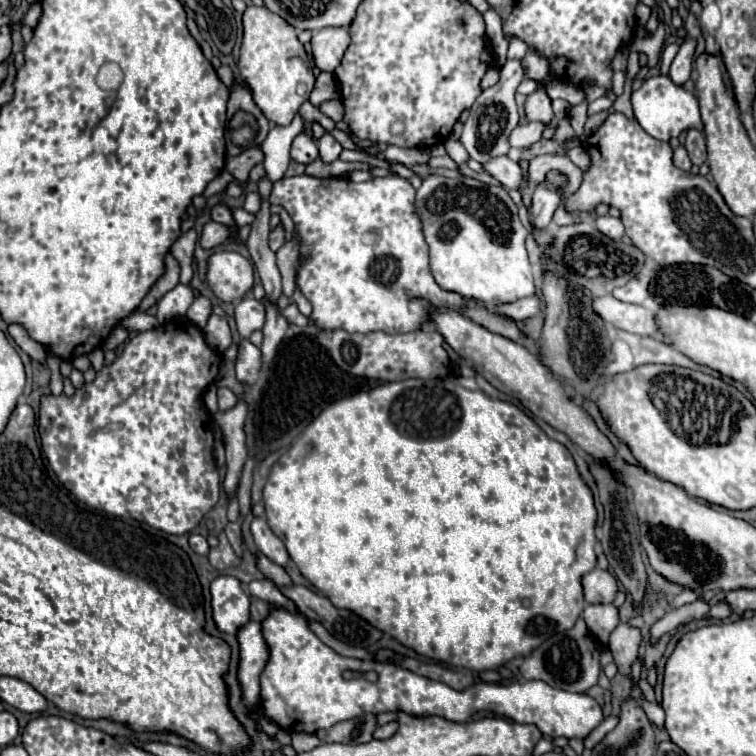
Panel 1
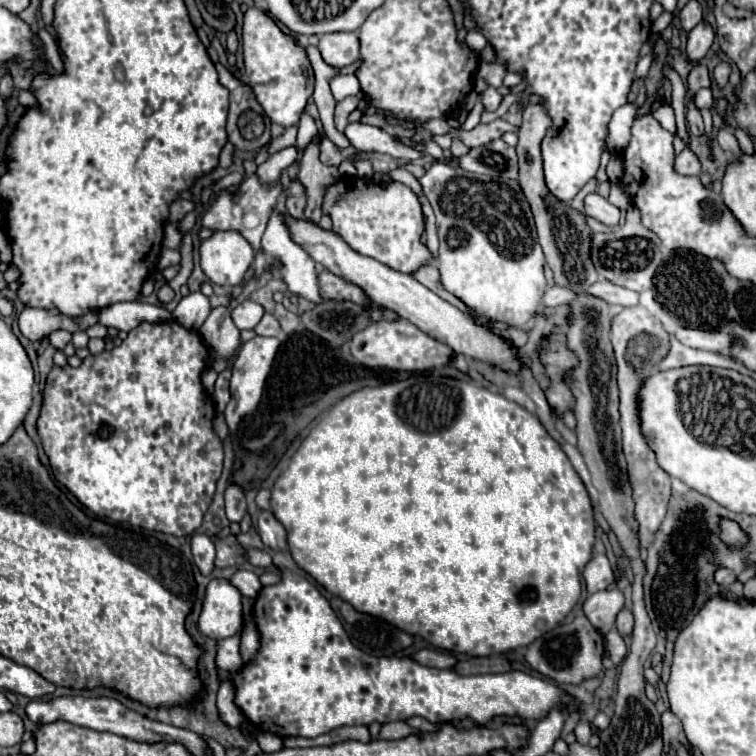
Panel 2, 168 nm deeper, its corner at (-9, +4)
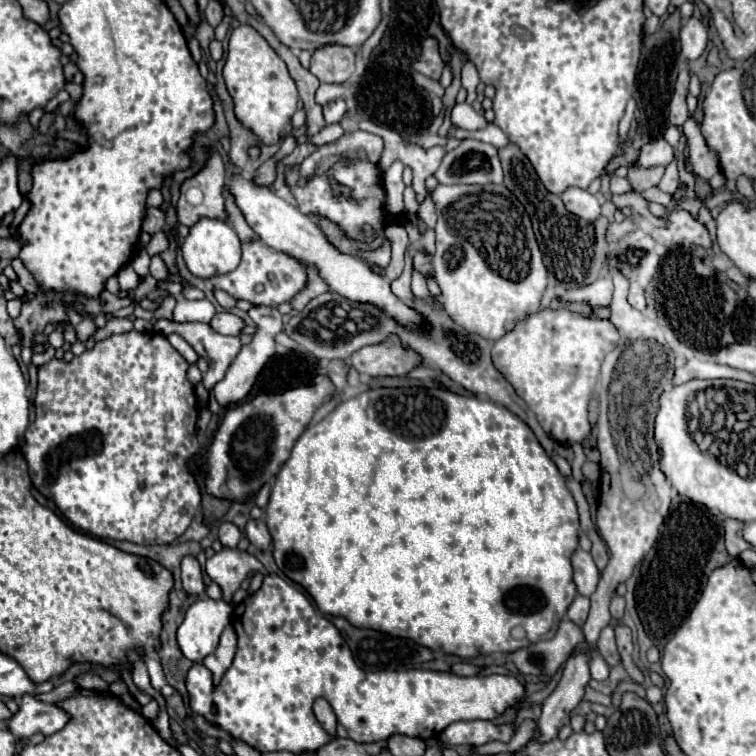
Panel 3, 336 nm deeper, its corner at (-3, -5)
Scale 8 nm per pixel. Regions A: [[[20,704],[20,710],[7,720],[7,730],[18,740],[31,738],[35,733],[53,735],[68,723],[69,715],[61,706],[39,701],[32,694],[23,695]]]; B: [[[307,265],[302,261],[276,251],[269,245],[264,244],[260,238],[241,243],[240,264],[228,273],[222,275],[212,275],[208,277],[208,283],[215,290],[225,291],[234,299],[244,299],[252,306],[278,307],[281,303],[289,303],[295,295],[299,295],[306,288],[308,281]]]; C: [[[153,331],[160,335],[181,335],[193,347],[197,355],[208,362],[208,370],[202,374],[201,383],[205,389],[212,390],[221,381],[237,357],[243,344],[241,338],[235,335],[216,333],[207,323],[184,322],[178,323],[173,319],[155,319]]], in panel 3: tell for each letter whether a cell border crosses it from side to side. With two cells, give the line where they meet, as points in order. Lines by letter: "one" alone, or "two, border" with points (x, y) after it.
A: one
B: one
C: one

